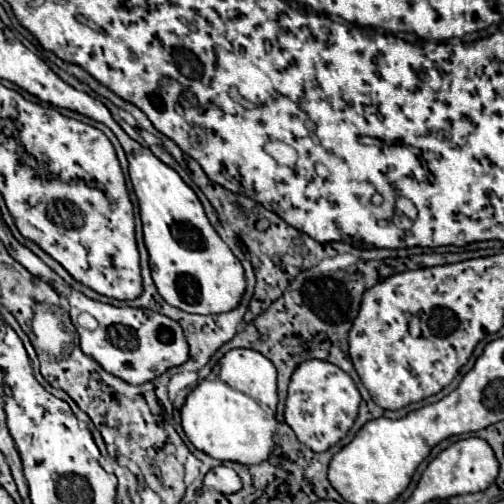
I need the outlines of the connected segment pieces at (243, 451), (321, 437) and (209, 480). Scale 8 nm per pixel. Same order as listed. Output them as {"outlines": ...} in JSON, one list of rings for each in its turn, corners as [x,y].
{"outlines":[[[[234,348],[226,352],[212,372],[188,394],[180,416],[188,440],[202,452],[224,462],[260,464],[274,446],[276,432],[276,368],[260,352]]],[[[310,358],[302,362],[292,374],[284,418],[304,446],[314,452],[324,452],[340,438],[344,438],[346,432],[352,428],[358,416],[360,400],[362,398],[356,384],[342,368],[326,360]]],[[[222,464],[222,466],[212,468],[212,470],[206,474],[204,486],[212,488],[212,490],[218,490],[218,492],[222,492],[222,494],[232,494],[232,492],[240,490],[242,482],[240,482],[240,476],[238,476],[232,468],[228,468],[228,466]]]]}

